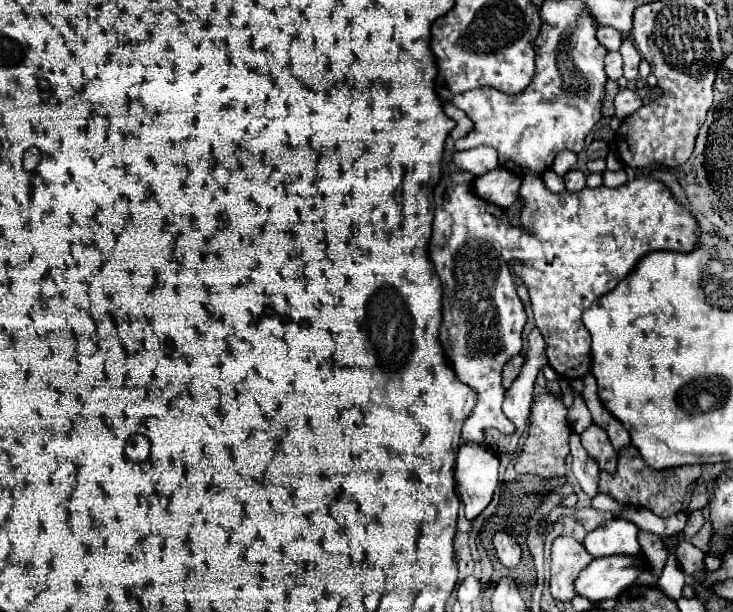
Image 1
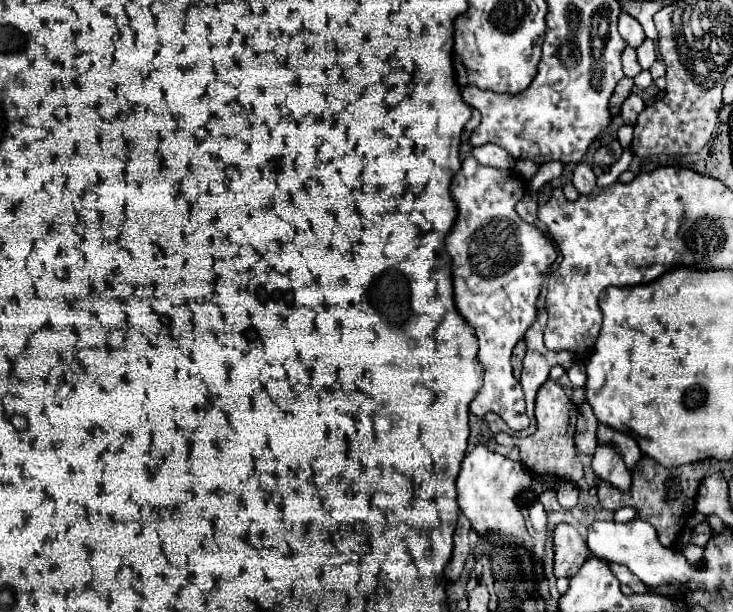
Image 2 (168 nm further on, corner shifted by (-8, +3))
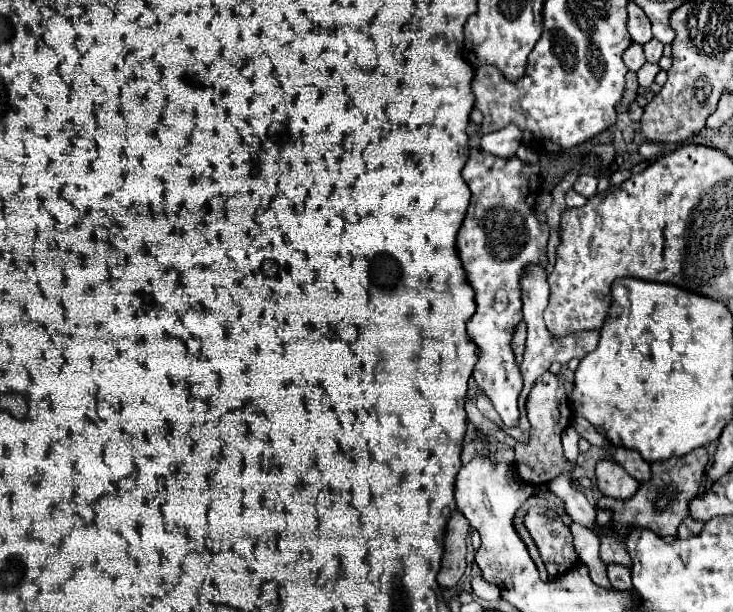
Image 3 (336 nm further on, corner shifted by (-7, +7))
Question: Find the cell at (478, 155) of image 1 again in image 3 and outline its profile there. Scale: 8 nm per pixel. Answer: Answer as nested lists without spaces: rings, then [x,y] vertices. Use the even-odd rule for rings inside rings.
[[[506,125],[506,129],[482,135],[482,149],[496,157],[512,157],[522,145],[522,131],[516,125]]]

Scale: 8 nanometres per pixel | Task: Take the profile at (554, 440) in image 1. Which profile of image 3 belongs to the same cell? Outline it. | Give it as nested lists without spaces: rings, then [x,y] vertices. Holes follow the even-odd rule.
[[[546,371],[536,383],[534,387],[530,389],[528,393],[528,399],[526,399],[526,413],[528,413],[528,421],[532,425],[532,431],[530,431],[530,441],[528,443],[518,443],[516,439],[512,439],[510,435],[500,435],[500,431],[492,431],[490,429],[490,423],[488,419],[482,419],[478,417],[478,409],[474,405],[474,401],[468,397],[466,399],[466,413],[468,413],[468,419],[470,423],[474,423],[476,429],[480,429],[482,433],[488,433],[488,435],[494,435],[496,439],[504,441],[506,445],[510,445],[514,451],[516,451],[516,457],[514,457],[514,469],[518,473],[518,477],[528,483],[528,485],[534,485],[534,487],[540,487],[540,485],[546,485],[548,481],[552,481],[554,477],[562,475],[562,473],[570,473],[574,469],[572,463],[568,463],[562,455],[562,431],[570,425],[570,417],[572,417],[572,411],[568,407],[568,397],[566,397],[566,389],[560,381],[558,375],[552,375],[550,371]]]

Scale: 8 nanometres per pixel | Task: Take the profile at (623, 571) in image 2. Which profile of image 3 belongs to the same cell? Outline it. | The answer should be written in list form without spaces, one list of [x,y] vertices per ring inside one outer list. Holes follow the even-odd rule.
[[[704,447],[694,449],[688,455],[674,457],[668,461],[658,461],[652,465],[652,479],[648,483],[642,483],[638,493],[632,499],[612,499],[612,497],[600,497],[598,499],[598,509],[608,509],[612,511],[612,523],[606,531],[598,533],[600,539],[600,559],[604,563],[620,563],[630,567],[630,557],[626,553],[626,533],[634,527],[650,529],[654,533],[664,533],[664,535],[676,535],[678,525],[682,519],[688,515],[688,503],[698,495],[702,475],[708,465],[708,451]],[[650,489],[656,491],[656,495],[650,495]]]

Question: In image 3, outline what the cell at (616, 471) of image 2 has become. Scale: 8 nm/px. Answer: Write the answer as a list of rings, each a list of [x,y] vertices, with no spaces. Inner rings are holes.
[[[598,461],[596,479],[600,493],[614,499],[630,499],[640,485],[614,461]]]

